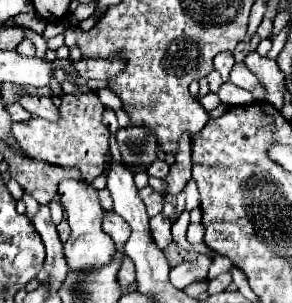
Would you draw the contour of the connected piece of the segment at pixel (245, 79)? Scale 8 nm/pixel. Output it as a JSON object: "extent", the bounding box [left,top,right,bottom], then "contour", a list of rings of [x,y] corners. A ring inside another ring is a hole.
{"extent":[230,64,264,100],"contour":[[[236,64],[230,72],[230,82],[236,84],[238,88],[244,88],[248,92],[252,92],[254,100],[262,100],[264,98],[264,92],[262,92],[262,86],[258,84],[258,80],[252,76],[252,72],[244,66],[244,64]]]}

